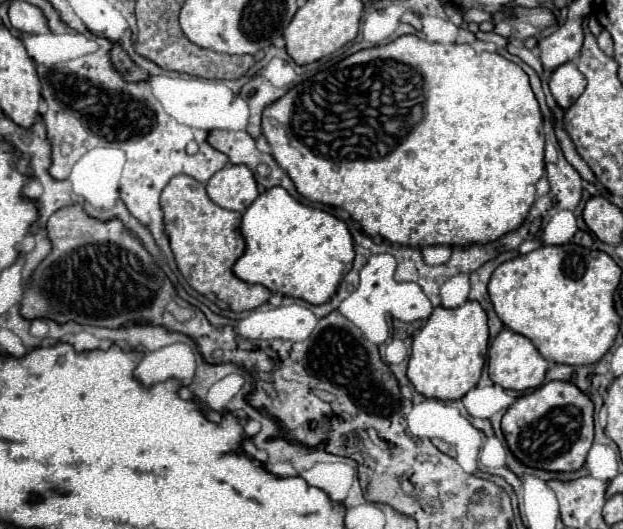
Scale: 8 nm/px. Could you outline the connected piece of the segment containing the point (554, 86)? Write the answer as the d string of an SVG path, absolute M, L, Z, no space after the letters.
M572 62L562 64L552 74L550 92L556 100L556 106L560 106L562 110L568 110L578 100L578 96L584 92L584 88L586 88L586 80Z

